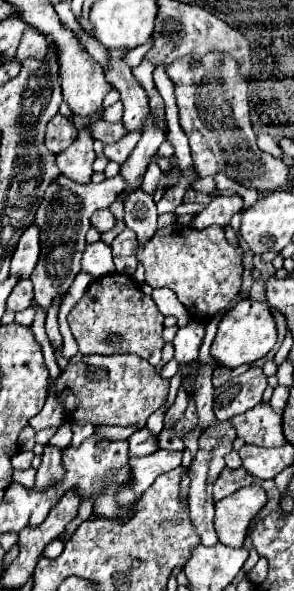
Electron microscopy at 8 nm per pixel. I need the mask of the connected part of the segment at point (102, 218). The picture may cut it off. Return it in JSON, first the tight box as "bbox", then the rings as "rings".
{"bbox":[90,208,116,234],"rings":[[[108,208],[96,210],[92,214],[92,218],[90,218],[90,226],[96,228],[100,234],[106,234],[108,230],[112,230],[116,226],[116,218],[114,218],[114,214]]]}

